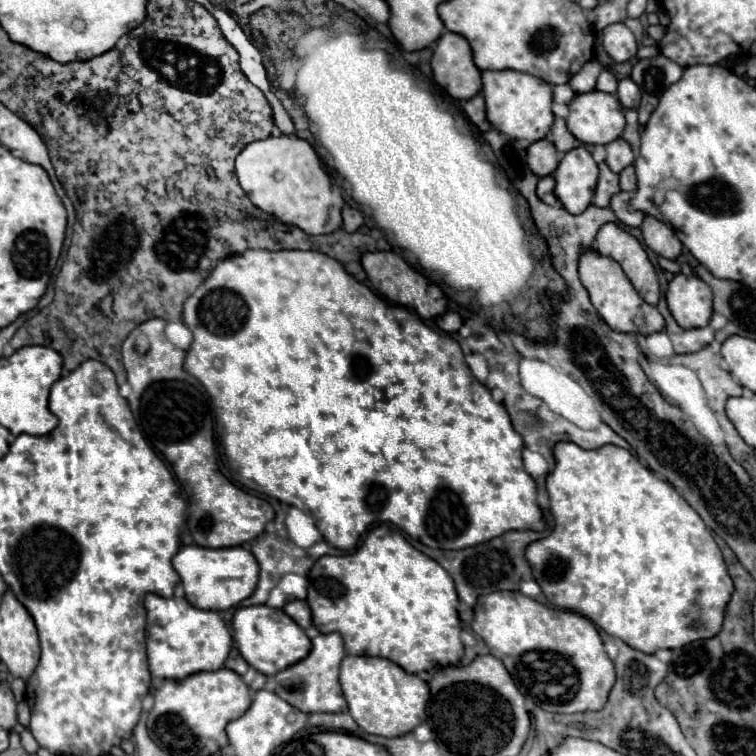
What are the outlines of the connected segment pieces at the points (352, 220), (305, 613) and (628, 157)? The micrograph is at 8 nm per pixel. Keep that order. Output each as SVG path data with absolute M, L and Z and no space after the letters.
M351 206L343 208L343 230L355 232L363 224L363 216L359 210L353 210Z
M291 600L289 604L285 604L285 614L291 616L301 628L309 628L313 622L311 622L311 610L307 606L305 600Z
M617 138L617 140L609 142L605 148L607 148L607 160L605 162L613 172L625 170L635 160L633 152L631 152L631 146L623 138Z

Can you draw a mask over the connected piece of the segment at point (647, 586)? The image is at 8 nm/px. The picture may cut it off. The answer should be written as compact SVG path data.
M561 442L561 444L555 444L553 454L555 454L555 470L547 476L547 490L549 490L551 514L555 518L555 528L547 538L531 542L525 550L525 558L527 562L531 562L531 568L533 568L533 578L541 586L547 600L559 608L567 608L577 614L583 614L585 618L593 620L601 630L605 630L609 636L615 636L625 644L629 644L631 648L637 648L639 652L645 652L645 654L655 654L657 650L663 650L663 648L669 648L669 650L683 648L695 640L717 636L723 628L725 608L733 594L733 580L725 568L723 554L711 530L703 524L701 516L685 502L685 498L677 494L677 490L669 482L661 480L649 468L643 468L639 460L633 458L623 448L609 446L599 450L583 450L583 448L577 448L577 444L573 442Z

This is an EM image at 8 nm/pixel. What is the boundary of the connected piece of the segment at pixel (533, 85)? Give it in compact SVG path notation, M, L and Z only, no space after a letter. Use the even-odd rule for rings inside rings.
M501 70L501 72L483 72L483 96L487 102L487 116L493 128L515 138L537 142L543 140L553 126L553 88L537 76L525 72Z

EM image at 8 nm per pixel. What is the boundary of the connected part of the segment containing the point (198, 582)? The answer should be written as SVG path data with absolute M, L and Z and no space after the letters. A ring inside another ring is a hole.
M197 544L181 546L173 558L173 566L181 576L185 598L203 610L227 610L249 598L257 586L259 564L243 546L233 548L203 548Z

